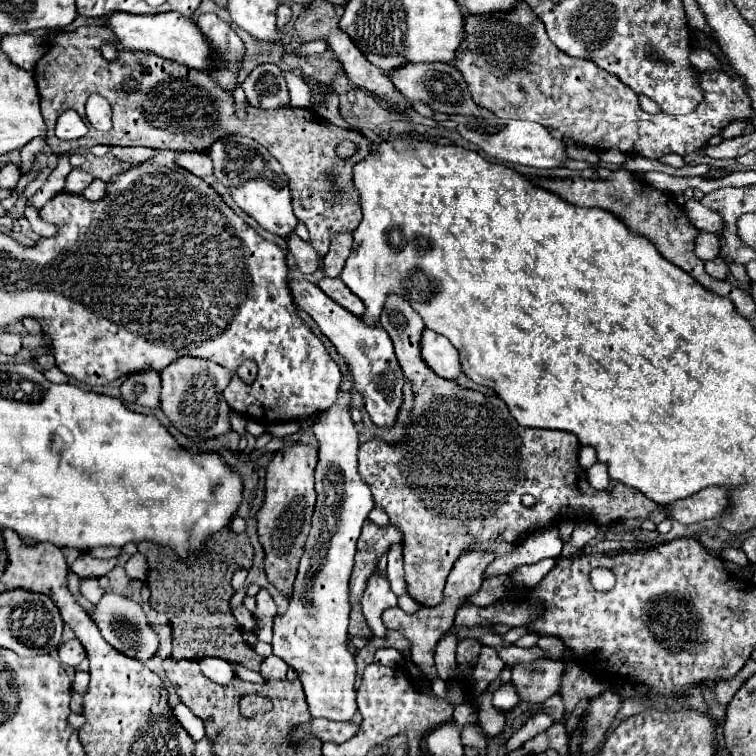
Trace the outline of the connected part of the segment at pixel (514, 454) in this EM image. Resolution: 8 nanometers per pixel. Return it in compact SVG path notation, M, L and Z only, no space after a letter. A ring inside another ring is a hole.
M390 295L384 303L384 309L382 309L382 315L380 315L380 327L390 335L392 343L394 343L394 349L396 349L396 357L398 357L398 363L406 375L406 379L412 383L414 387L414 393L416 393L416 405L414 405L414 415L412 415L412 423L408 427L408 433L406 433L406 439L404 443L400 445L388 445L384 441L378 441L378 439L372 439L364 445L360 445L360 453L358 453L358 471L360 475L364 477L364 481L368 483L372 495L374 495L374 503L384 509L390 517L390 523L394 523L396 527L400 527L400 531L404 533L404 569L406 569L406 585L408 585L408 595L418 601L420 605L424 607L436 607L438 603L442 603L444 599L444 585L446 585L446 579L454 567L454 561L460 557L462 549L474 541L488 541L488 539L498 539L498 541L506 541L506 543L512 543L516 545L518 539L522 535L528 535L532 531L538 531L538 529L546 529L550 525L554 525L556 521L556 515L558 515L558 523L566 521L566 519L574 519L576 515L594 515L594 521L600 525L600 523L614 523L614 521L624 521L624 519L632 519L632 517L642 517L646 519L650 511L654 511L658 505L654 501L650 501L648 497L644 497L638 489L634 487L628 487L628 485L622 485L622 483L616 483L616 487L608 493L608 491L596 491L594 487L590 487L590 483L586 481L586 473L584 473L584 491L578 483L578 475L576 471L582 471L580 465L578 465L578 451L580 451L580 445L578 445L578 439L572 435L572 433L566 433L566 431L550 431L550 429L530 429L530 427L522 427L516 423L516 419L510 415L506 403L502 399L498 399L496 395L482 395L478 391L468 391L468 389L460 389L454 381L448 381L448 379L442 379L438 377L436 373L428 371L428 367L424 365L422 357L420 357L420 337L422 337L422 331L424 331L424 323L422 323L422 317L410 307L410 303L406 299L402 299L400 295ZM440 423L448 423L446 427L440 427ZM468 463L468 471L462 471L462 465ZM472 483L494 483L494 495L492 493L484 493L480 495L480 491L472 485ZM522 495L534 495L536 499L536 505L534 507L524 507L522 505Z

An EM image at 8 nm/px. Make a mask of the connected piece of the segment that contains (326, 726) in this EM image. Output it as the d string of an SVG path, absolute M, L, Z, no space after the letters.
M312 719L310 725L300 725L292 731L292 739L300 741L306 735L316 735L322 741L334 741L334 743L344 743L348 739L352 739L352 735L356 735L360 725L352 723L352 721L328 721L328 719Z

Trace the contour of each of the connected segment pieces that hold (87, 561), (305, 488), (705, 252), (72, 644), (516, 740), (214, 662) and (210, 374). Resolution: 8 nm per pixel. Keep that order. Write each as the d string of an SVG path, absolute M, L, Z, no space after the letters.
M82 553L70 567L72 573L80 575L80 579L92 579L92 577L102 577L106 575L108 571L112 571L114 567L118 565L118 557L114 559L108 559L108 561L102 561L102 559L94 559L86 553Z
M284 445L268 465L264 503L256 515L258 539L264 547L264 571L268 581L282 593L290 595L296 577L298 561L304 553L304 543L310 529L310 519L316 503L314 491L314 467L318 463L318 451L310 445Z
M700 231L698 239L696 239L696 255L702 259L702 261L708 261L708 259L716 259L718 257L718 251L720 251L720 241L716 235L712 233L706 233L706 231Z
M68 641L66 645L60 647L62 649L62 657L66 657L66 661L70 661L72 665L78 665L86 653L84 653L84 647L78 645L78 641Z
M546 713L532 715L532 717L508 739L506 749L512 749L512 751L514 751L514 749L520 749L528 739L532 739L532 737L536 737L538 733L546 731L550 725L552 725L552 717L550 717L550 715L546 715Z
M204 657L204 659L200 659L200 667L208 679L212 679L220 685L230 683L236 677L232 665L220 657Z
M178 359L168 365L162 373L162 411L168 421L192 441L192 445L202 445L208 439L222 437L232 431L230 407L226 405L222 391L230 383L232 373L222 365L206 359Z

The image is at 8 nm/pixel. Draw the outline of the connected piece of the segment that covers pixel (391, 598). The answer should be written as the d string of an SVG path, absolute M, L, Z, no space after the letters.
M372 573L368 579L368 587L362 597L362 611L364 617L376 637L386 637L386 627L380 619L382 611L388 607L396 607L398 597L392 593L390 583L384 573Z

